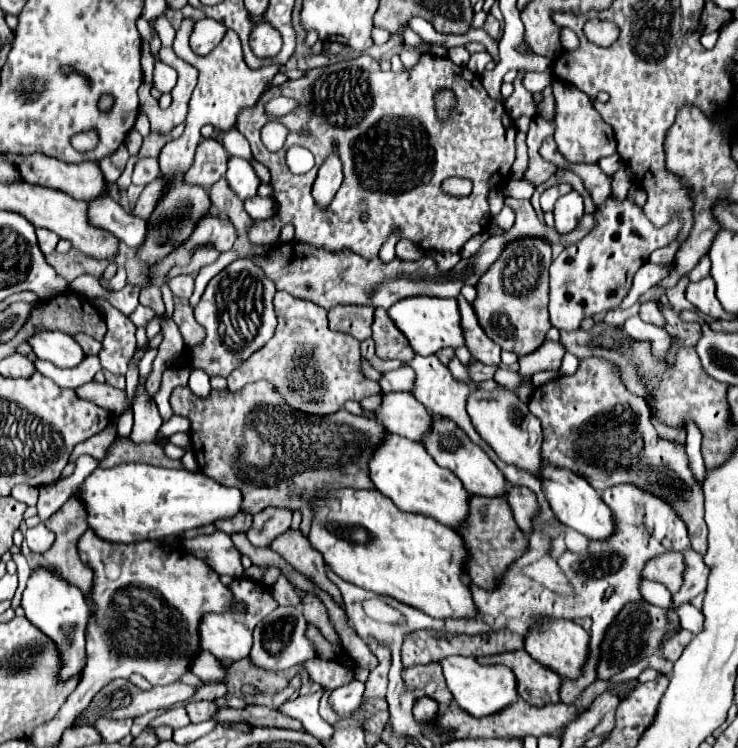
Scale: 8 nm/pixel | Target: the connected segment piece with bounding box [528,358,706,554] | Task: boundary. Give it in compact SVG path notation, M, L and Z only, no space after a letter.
M586 358L574 374L558 376L536 388L530 394L528 406L542 422L542 460L576 472L598 492L614 484L632 482L658 492L658 496L666 496L678 508L682 520L686 520L692 550L698 554L706 552L704 494L688 468L686 452L680 444L654 434L646 400L624 388L614 364L602 358Z

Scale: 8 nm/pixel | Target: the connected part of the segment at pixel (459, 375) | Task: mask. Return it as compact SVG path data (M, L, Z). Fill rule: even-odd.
M454 356L450 362L448 362L448 368L450 368L450 372L456 376L456 380L462 380L462 382L468 382L468 374L466 374L466 370L464 370L464 364Z

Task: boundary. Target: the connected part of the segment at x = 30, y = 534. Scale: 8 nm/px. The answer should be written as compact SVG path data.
M40 522L38 526L26 530L24 540L26 540L26 544L28 544L28 548L30 548L32 552L44 554L44 552L52 546L52 542L54 542L54 534Z

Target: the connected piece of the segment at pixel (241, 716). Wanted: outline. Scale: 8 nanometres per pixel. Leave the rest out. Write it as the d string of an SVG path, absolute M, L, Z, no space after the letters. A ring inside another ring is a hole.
M250 704L242 710L234 708L218 708L218 712L212 716L214 722L230 724L230 722L246 722L250 726L274 726L274 728L304 728L300 720L290 718L276 708L266 708L258 704Z

